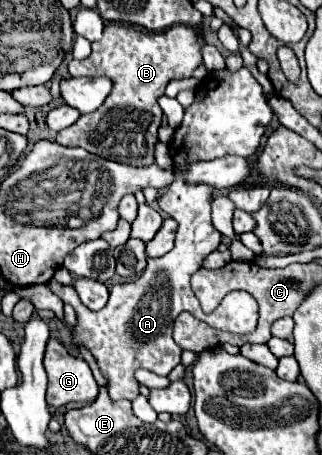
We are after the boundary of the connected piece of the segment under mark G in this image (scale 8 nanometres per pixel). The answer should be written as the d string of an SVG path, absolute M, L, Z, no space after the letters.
M50 338L46 344L44 368L48 374L48 394L50 406L60 408L68 402L94 402L98 396L98 384L90 372L90 366L72 356L62 342Z

